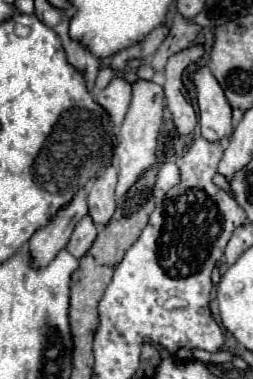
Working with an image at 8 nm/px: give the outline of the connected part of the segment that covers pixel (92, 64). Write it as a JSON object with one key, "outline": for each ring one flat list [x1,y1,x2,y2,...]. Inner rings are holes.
{"outline":[[63,16,61,22,57,26,53,26,53,30,59,34,59,38,63,42,63,48,65,48,65,54,67,54,67,62,77,72,83,74,85,84,89,86,89,92,91,92,93,84,95,84,95,76,99,72,99,60,91,52,87,52,81,44,77,44,75,40,69,38,69,32,67,32,69,30,69,18,67,16]]}

